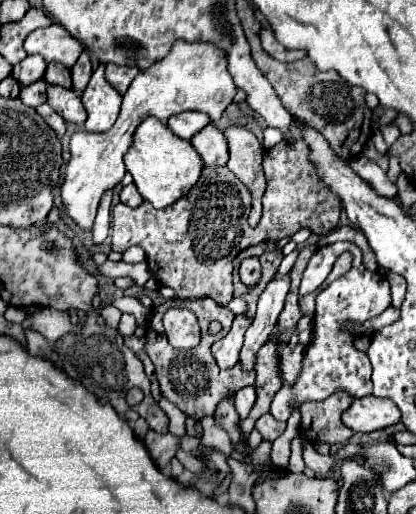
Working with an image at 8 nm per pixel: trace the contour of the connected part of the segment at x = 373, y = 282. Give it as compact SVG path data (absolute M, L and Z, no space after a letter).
M336 242L324 248L318 248L314 256L340 256L342 252L352 254L352 268L338 280L334 280L326 290L322 290L316 298L316 314L314 314L314 340L310 348L306 348L306 358L302 364L302 374L294 386L282 386L272 402L270 414L279 421L287 421L290 417L290 406L302 404L306 400L324 400L336 390L346 390L354 398L372 394L372 366L364 352L358 352L352 346L354 336L342 330L346 322L366 322L379 316L390 306L390 284L384 274L368 272L360 260L360 248L352 242Z

